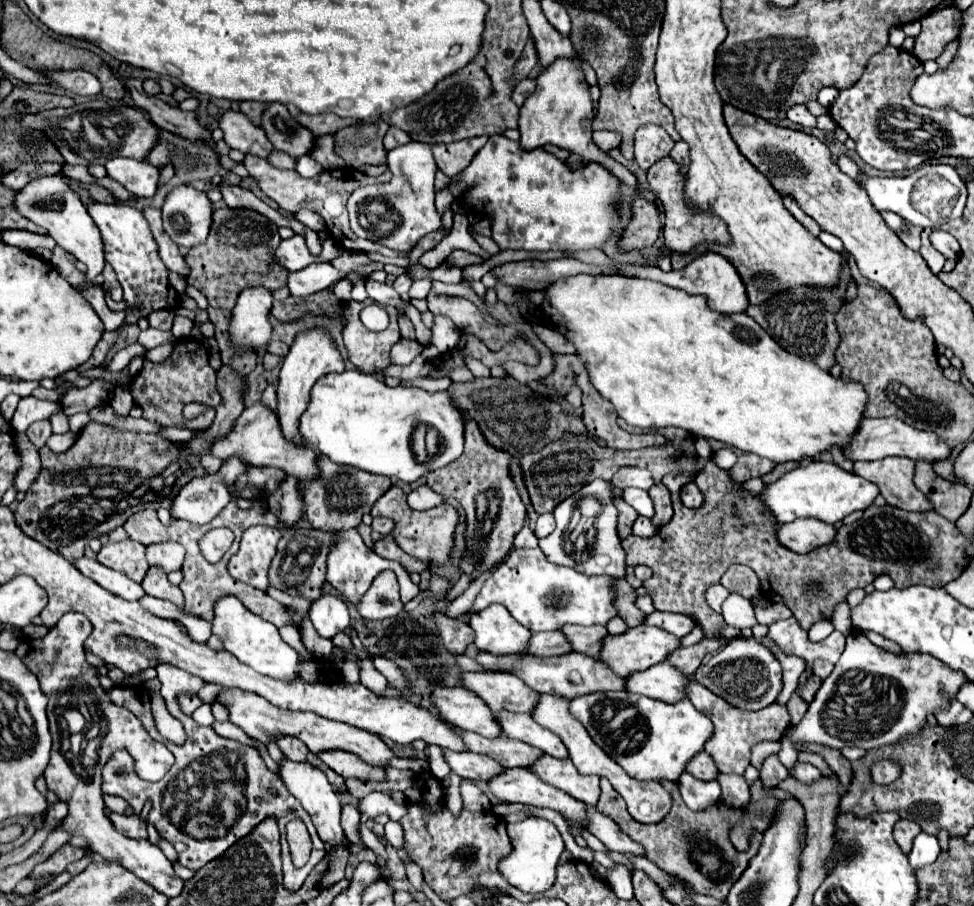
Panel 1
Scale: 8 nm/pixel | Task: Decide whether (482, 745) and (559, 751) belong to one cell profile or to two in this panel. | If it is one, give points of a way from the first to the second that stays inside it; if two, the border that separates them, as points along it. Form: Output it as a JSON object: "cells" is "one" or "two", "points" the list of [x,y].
{"cells":"two","points":[[504,735],[513,740],[520,740],[525,744],[529,744],[529,746],[539,748],[544,753]]}

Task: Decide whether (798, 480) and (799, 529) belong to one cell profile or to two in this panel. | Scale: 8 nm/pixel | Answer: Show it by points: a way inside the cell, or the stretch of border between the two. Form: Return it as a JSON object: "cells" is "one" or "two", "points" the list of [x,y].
{"cells":"two","points":[[778,525],[788,524],[793,522],[793,520],[798,519],[817,519],[820,520],[820,523],[827,523],[833,525]]}

